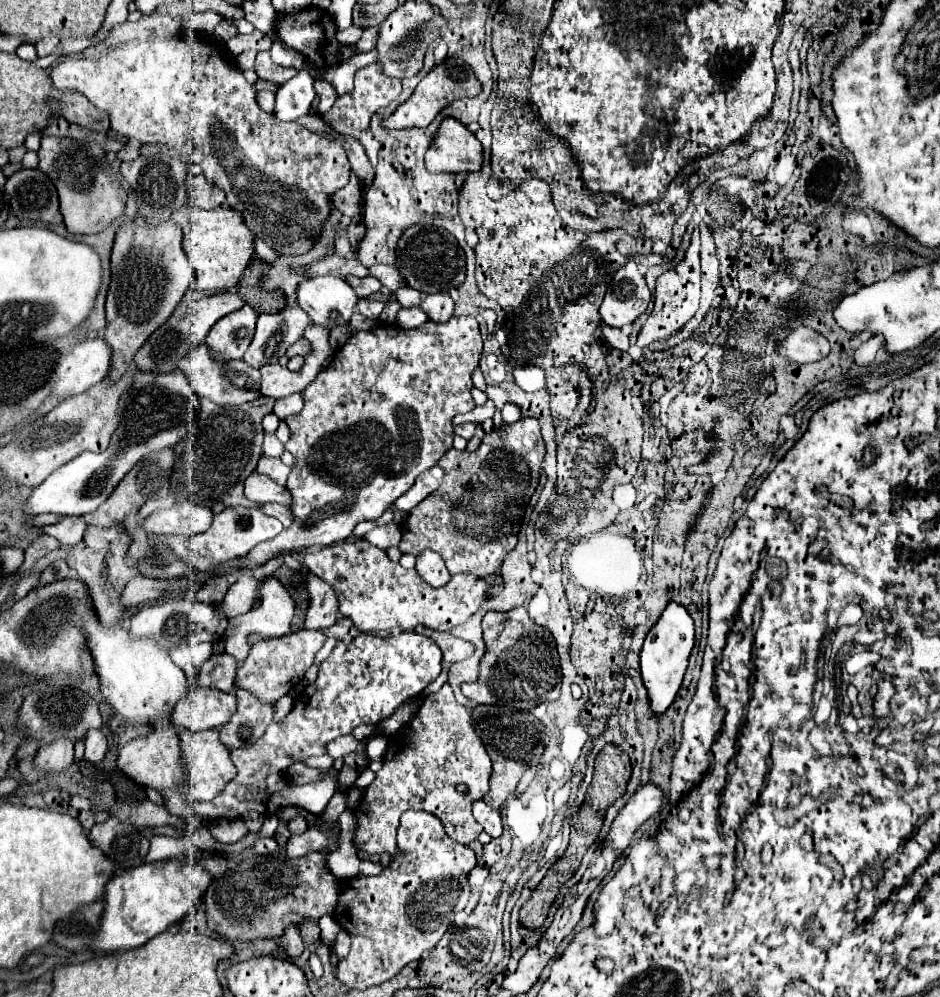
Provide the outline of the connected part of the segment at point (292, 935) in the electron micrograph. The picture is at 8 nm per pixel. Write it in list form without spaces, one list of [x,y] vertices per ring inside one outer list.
[[[288,929],[288,933],[284,933],[284,937],[278,939],[278,945],[284,947],[292,959],[298,959],[304,951],[304,943],[302,943],[298,929]]]

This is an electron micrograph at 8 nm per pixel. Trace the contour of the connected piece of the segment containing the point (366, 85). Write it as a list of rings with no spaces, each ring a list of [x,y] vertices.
[[[378,63],[368,65],[368,67],[362,67],[362,69],[358,69],[356,75],[354,75],[354,89],[352,89],[350,93],[346,93],[346,95],[340,95],[338,101],[332,105],[332,109],[330,109],[326,115],[322,115],[322,119],[324,119],[324,123],[330,125],[336,133],[358,139],[362,131],[368,131],[368,129],[370,129],[370,119],[372,119],[372,115],[374,115],[378,109],[386,107],[390,101],[394,101],[394,99],[400,95],[400,91],[402,91],[402,79],[398,79],[398,77],[388,77]]]

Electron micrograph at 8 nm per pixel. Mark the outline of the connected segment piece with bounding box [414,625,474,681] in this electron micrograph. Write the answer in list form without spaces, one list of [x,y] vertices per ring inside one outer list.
[[[418,625],[414,631],[420,633],[420,635],[430,637],[442,649],[442,653],[444,653],[444,669],[442,669],[440,681],[446,681],[446,673],[448,673],[450,665],[454,665],[456,661],[462,661],[462,659],[466,659],[466,657],[470,657],[474,653],[474,645],[472,643],[468,643],[464,639],[458,639],[458,637],[454,637],[450,633],[428,629],[424,625]]]

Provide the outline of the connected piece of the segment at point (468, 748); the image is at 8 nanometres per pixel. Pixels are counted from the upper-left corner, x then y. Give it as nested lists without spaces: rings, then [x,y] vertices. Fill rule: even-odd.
[[[444,683],[440,691],[424,699],[410,723],[390,737],[388,751],[382,757],[382,769],[364,789],[362,801],[354,809],[354,849],[368,855],[388,853],[394,857],[398,851],[396,829],[400,815],[408,809],[430,811],[442,821],[448,837],[464,845],[472,843],[484,831],[484,827],[472,817],[472,803],[488,793],[490,775],[492,761],[472,725],[472,717],[466,707],[456,701],[452,687]],[[460,781],[468,785],[468,795],[460,797],[456,793],[454,785]]]

